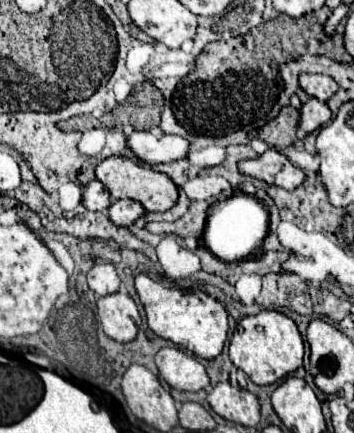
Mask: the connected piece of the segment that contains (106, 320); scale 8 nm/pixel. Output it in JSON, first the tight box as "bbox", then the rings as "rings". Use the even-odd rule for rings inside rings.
{"bbox":[97,291,141,343],"rings":[[[117,291],[107,297],[101,297],[97,301],[97,309],[99,309],[97,315],[101,319],[101,325],[107,337],[119,343],[127,343],[135,339],[139,325],[141,325],[141,317],[129,293]]]}

